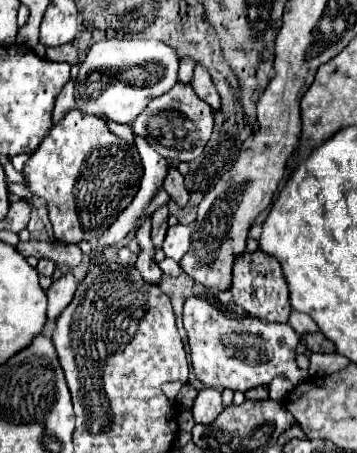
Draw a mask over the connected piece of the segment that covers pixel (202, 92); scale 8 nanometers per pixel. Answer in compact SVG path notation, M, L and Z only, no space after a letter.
M204 68L194 70L194 78L192 78L190 86L196 92L196 96L200 100L204 100L212 110L216 110L216 112L220 110L220 96L218 96L218 92L210 80L210 74Z

